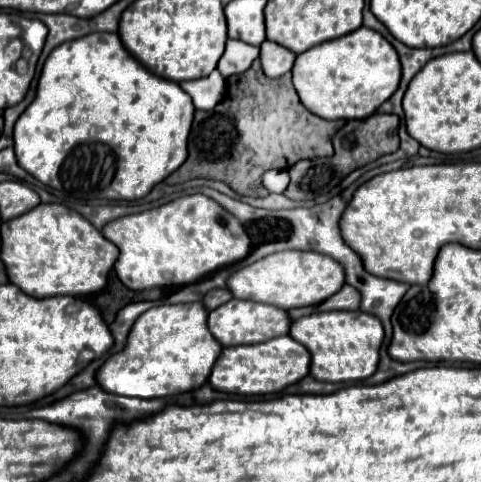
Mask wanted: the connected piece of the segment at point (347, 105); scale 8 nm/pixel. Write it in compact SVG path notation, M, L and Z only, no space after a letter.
M359 27L353 33L347 33L339 39L331 39L309 51L297 55L293 67L293 85L297 89L299 99L303 105L319 115L321 119L367 119L373 115L381 103L385 103L399 87L401 81L401 63L395 47L377 31L369 27Z

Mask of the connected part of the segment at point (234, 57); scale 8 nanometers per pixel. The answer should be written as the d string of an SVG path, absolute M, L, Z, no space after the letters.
M229 39L217 69L221 71L223 77L245 73L257 57L259 57L259 47L253 47L253 45L243 43L243 41Z

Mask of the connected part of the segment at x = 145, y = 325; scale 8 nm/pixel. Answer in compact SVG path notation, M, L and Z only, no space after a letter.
M201 301L159 305L135 321L125 349L111 355L97 371L97 383L109 393L141 399L189 393L207 383L221 351L223 345L207 329L207 309Z

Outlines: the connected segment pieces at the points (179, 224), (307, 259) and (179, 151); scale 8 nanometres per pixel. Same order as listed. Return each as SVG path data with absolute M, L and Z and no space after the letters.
M203 193L179 197L157 209L111 221L105 225L103 235L121 251L115 263L117 277L135 291L195 283L221 267L245 259L251 251L245 225Z
M281 251L275 255L267 255L247 267L241 267L227 281L227 287L231 289L233 297L257 303L269 303L281 309L323 303L343 285L345 285L345 273L339 261L315 251Z
M89 33L87 37L63 43L59 47L55 47L51 51L51 55L47 57L41 77L39 77L39 85L37 85L37 95L35 101L23 111L23 115L19 117L17 125L15 125L15 155L19 165L29 171L35 179L39 179L41 183L57 189L57 191L65 191L65 193L77 193L77 199L109 199L109 201L133 201L133 199L141 199L145 197L157 183L161 183L165 177L169 177L173 171L177 171L183 161L187 159L187 141L189 141L189 129L193 123L193 101L191 97L179 87L179 83L169 81L169 79L161 79L157 75L151 75L121 43L117 33Z

